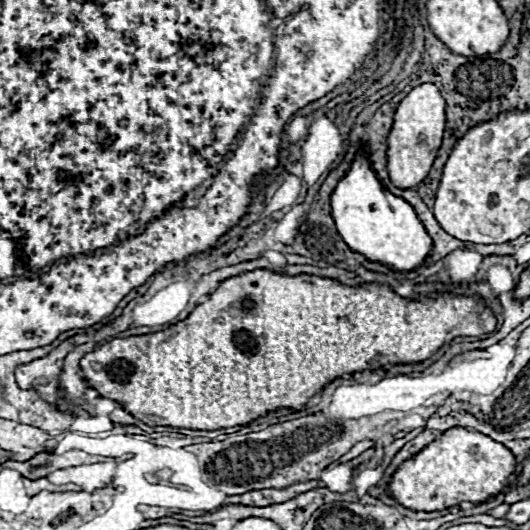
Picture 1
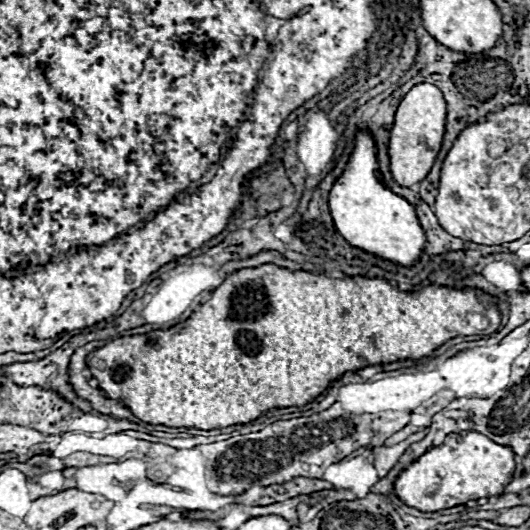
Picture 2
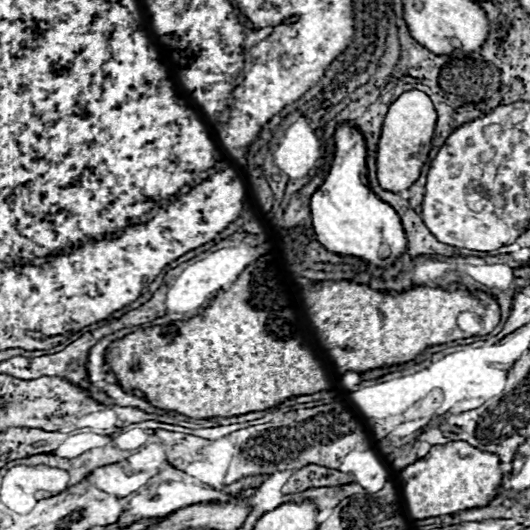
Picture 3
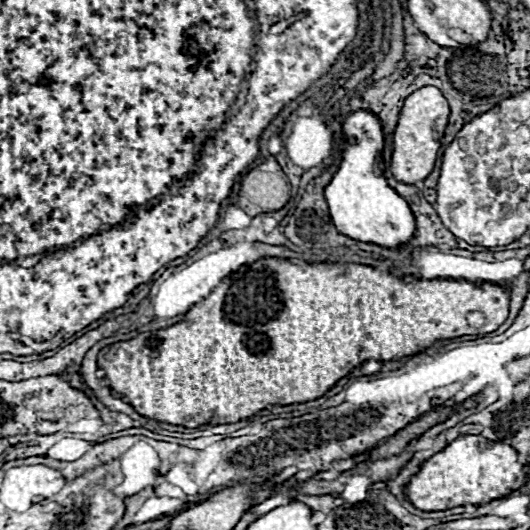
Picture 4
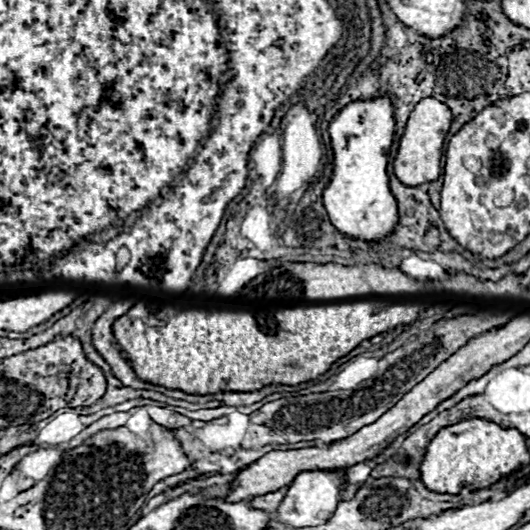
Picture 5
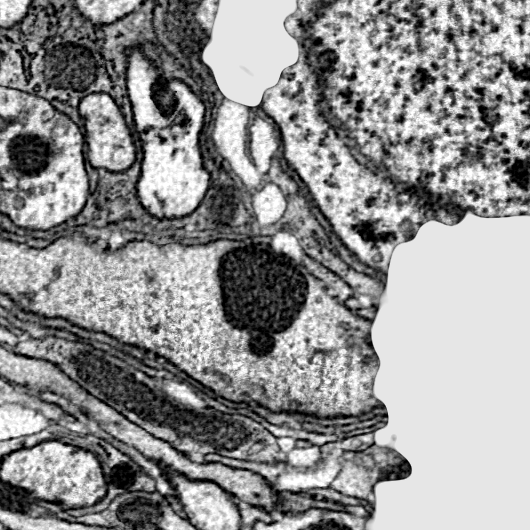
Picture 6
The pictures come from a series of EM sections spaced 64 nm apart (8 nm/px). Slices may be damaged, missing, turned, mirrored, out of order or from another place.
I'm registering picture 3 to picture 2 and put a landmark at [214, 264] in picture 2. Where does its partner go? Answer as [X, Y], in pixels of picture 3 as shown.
[234, 254]

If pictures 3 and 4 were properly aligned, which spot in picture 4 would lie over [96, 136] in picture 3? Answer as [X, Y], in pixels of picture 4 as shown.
[84, 142]

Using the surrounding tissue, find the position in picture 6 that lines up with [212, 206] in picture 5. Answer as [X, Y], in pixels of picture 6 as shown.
[318, 183]

